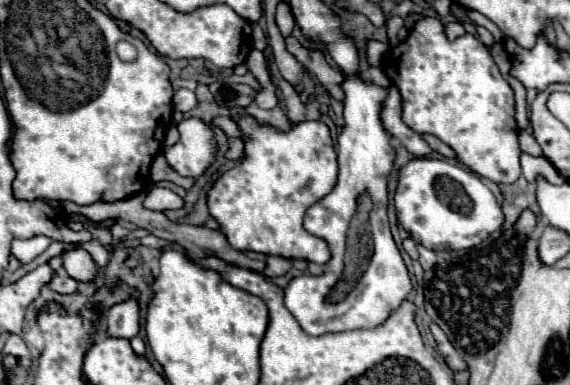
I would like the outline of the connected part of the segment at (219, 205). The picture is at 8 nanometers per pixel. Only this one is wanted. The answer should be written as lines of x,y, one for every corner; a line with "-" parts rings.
231,115
231,119
237,123
241,139
245,143
243,157
237,167
221,173
221,177
209,189
209,215
219,223
221,233
237,251
251,249
257,253
279,255
285,259
305,259
323,267
331,259
329,245
325,239
311,235
303,227
303,215
313,203
323,199
337,183
337,153
333,149
329,127
321,121
303,121
291,127
289,131
281,131
269,123
253,119
251,115

